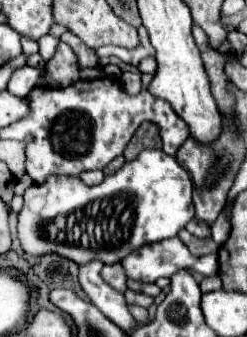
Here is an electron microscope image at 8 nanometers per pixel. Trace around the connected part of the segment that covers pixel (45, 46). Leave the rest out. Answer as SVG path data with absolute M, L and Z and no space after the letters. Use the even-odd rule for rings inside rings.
M49 34L39 40L39 54L43 56L43 60L49 60L55 54L57 44L59 44L59 40L53 38L53 36L49 36Z

